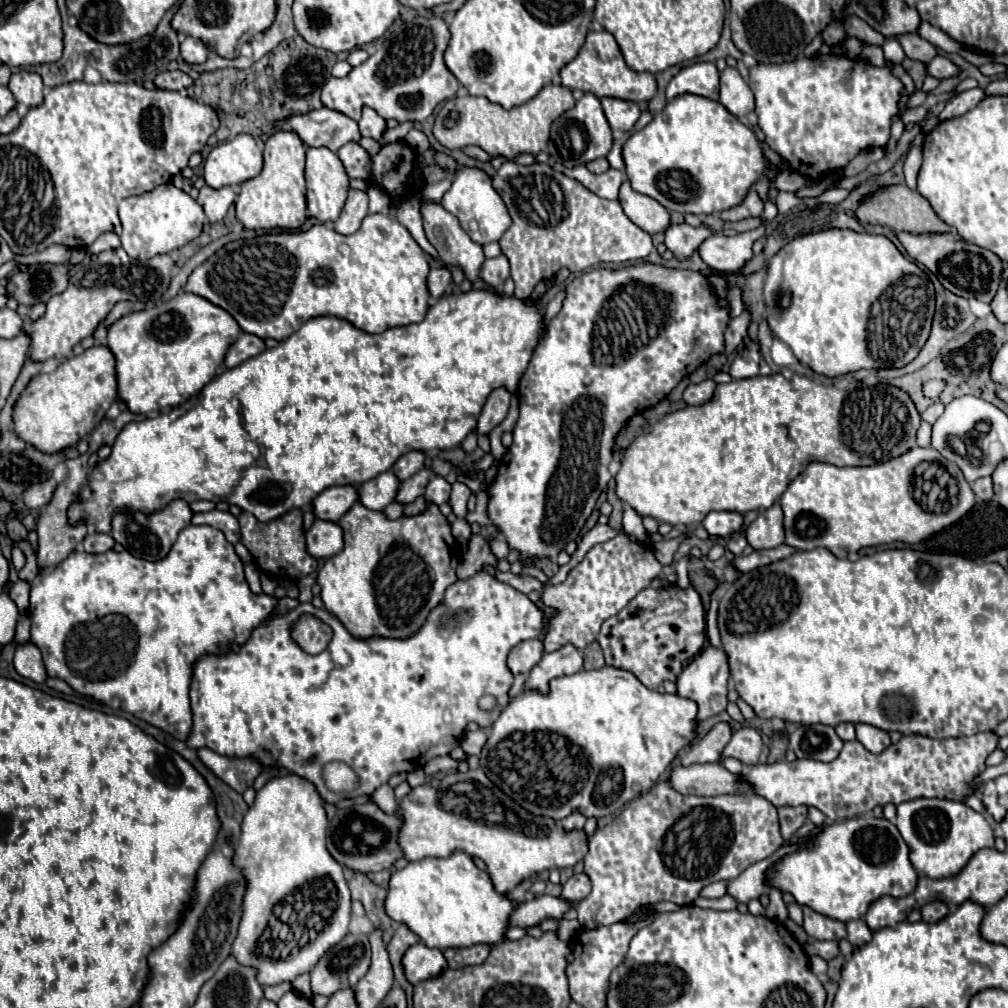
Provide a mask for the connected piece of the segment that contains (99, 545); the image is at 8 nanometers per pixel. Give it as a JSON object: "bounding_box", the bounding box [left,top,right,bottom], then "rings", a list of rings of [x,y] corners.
{"bounding_box":[84,534,114,554],"rings":[[[86,534],[84,538],[84,552],[90,552],[90,554],[102,554],[102,552],[108,552],[112,550],[114,546],[114,538],[110,534]]]}

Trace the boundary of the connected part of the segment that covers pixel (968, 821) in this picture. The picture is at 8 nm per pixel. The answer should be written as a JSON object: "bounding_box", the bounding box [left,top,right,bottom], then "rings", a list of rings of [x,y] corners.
{"bounding_box":[896,800,994,878],"rings":[[[910,800],[898,806],[896,828],[910,846],[910,860],[918,874],[928,878],[956,876],[982,848],[994,846],[992,828],[986,818],[958,800]]]}

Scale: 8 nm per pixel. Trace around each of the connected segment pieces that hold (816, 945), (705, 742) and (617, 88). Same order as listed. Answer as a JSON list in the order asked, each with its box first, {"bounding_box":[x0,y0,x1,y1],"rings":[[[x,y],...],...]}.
[{"bounding_box":[804,940,840,960],"rings":[[[808,940],[808,944],[804,946],[804,950],[806,950],[808,956],[816,954],[816,956],[820,956],[820,958],[824,958],[824,960],[832,960],[834,956],[840,954],[838,942],[818,942],[818,940]]]},{"bounding_box":[680,722,732,766],"rings":[[[718,722],[714,724],[714,728],[704,734],[702,738],[698,738],[680,758],[680,762],[684,766],[688,764],[706,764],[706,762],[720,762],[722,758],[722,750],[728,744],[732,736],[730,724],[728,722]]]},{"bounding_box":[562,30,656,102],"rings":[[[606,30],[602,32],[588,32],[584,46],[580,48],[578,56],[568,62],[562,70],[562,84],[570,90],[578,88],[582,92],[592,92],[594,96],[602,98],[602,96],[612,96],[612,98],[622,98],[622,100],[630,100],[630,102],[646,102],[650,98],[654,98],[656,94],[656,80],[650,72],[634,72],[626,66],[622,52],[614,40],[614,36]]]}]

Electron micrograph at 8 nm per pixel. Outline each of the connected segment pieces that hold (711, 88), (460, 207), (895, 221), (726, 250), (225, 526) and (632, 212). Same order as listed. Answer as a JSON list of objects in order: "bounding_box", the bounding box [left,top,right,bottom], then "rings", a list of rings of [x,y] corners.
[{"bounding_box":[666,62,718,100],"rings":[[[696,62],[692,66],[684,66],[666,88],[668,100],[680,94],[698,94],[718,100],[718,70],[714,62]]]},{"bounding_box":[442,166,512,244],"rings":[[[458,166],[454,172],[454,178],[452,178],[452,186],[442,196],[442,206],[460,220],[460,226],[466,230],[466,234],[478,244],[488,244],[488,242],[500,240],[502,234],[512,224],[512,218],[508,214],[504,200],[492,188],[492,178],[480,168]]]},{"bounding_box":[856,184,950,232],"rings":[[[892,184],[878,188],[872,196],[864,198],[856,208],[856,218],[868,224],[880,224],[892,228],[894,232],[948,232],[950,226],[944,224],[938,214],[932,210],[930,202],[920,196],[916,190],[910,190],[906,184]]]},{"bounding_box":[698,178,778,272],"rings":[[[760,178],[756,184],[754,184],[756,192],[760,192],[762,200],[764,200],[764,212],[770,212],[770,216],[764,216],[764,224],[750,230],[750,232],[744,232],[744,234],[736,234],[736,236],[722,236],[722,234],[712,234],[708,236],[700,246],[698,246],[698,254],[700,258],[714,270],[718,272],[734,272],[738,268],[744,266],[746,260],[752,258],[752,244],[756,238],[762,238],[766,234],[766,226],[776,218],[778,210],[776,210],[776,204],[770,202],[766,198],[768,190],[772,188],[768,184],[766,178]]]},{"bounding_box":[192,510,240,544],"rings":[[[212,510],[212,512],[202,512],[202,514],[194,514],[192,524],[208,524],[212,528],[218,528],[220,532],[224,532],[226,540],[230,544],[236,544],[240,540],[240,526],[238,520],[230,514],[230,512],[220,512],[220,510]]]},{"bounding_box":[618,180,670,234],"rings":[[[628,180],[622,182],[618,202],[622,204],[624,214],[640,228],[644,228],[650,234],[664,232],[670,226],[670,214],[668,210],[654,198],[644,196],[636,192]]]}]

